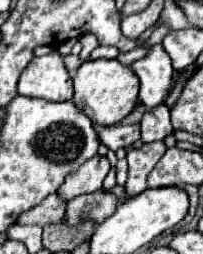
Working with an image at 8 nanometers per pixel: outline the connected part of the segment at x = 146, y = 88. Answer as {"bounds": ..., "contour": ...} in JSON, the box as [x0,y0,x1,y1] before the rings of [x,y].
{"bounds":[130,45,174,111],"contour":[[[162,45],[150,47],[148,55],[132,63],[130,67],[140,79],[140,103],[148,111],[162,105],[164,99],[168,97],[172,85],[172,73],[174,73],[170,65],[170,57],[162,49]]]}

